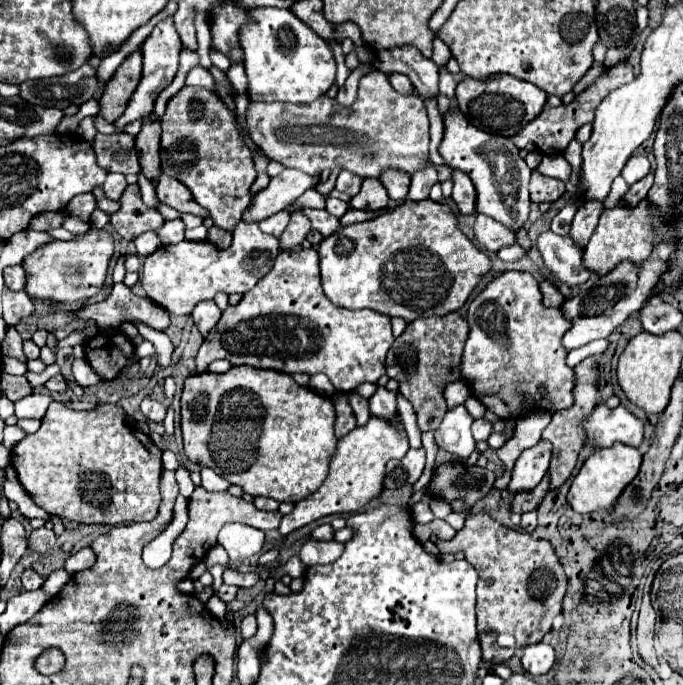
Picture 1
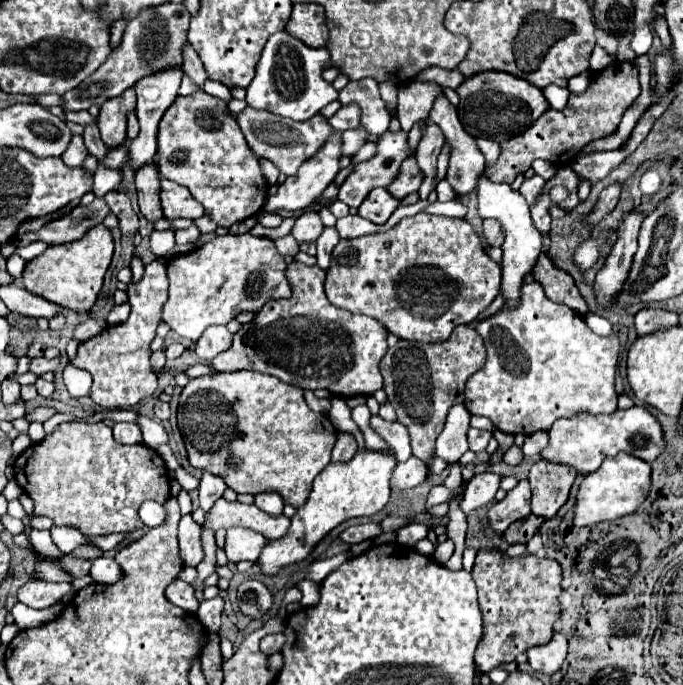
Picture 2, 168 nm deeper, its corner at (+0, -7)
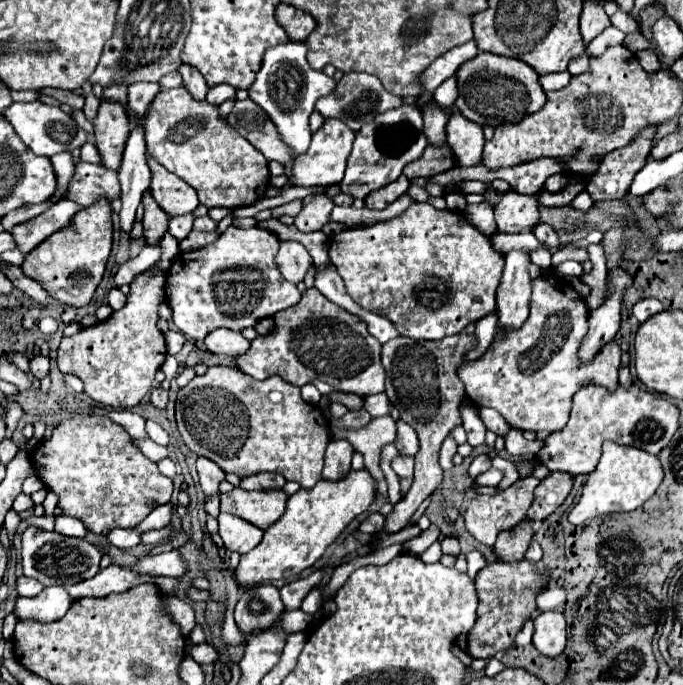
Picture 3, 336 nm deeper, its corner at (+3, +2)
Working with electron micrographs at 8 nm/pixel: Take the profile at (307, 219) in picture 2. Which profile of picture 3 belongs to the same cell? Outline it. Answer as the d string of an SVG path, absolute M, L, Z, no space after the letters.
M310 195L304 199L304 207L302 211L294 217L294 225L300 229L300 231L320 231L326 223L328 223L328 217L330 217L330 211L332 211L334 203L328 195Z

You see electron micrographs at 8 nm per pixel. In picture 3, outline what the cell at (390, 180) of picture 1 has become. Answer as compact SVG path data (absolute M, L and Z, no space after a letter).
M428 145L420 159L416 159L404 167L404 175L408 179L432 177L432 175L438 175L450 167L454 167L454 159L452 159L448 145L442 145L442 147Z

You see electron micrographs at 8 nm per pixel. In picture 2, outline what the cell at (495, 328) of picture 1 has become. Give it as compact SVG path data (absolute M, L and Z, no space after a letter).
M539 282L523 286L523 302L519 310L503 308L489 320L477 322L475 328L487 346L487 362L483 370L471 374L465 386L465 408L475 416L487 416L507 434L531 436L535 432L549 432L555 420L587 410L591 414L611 414L617 410L615 370L619 358L617 334L597 336L581 314L565 304L551 302Z

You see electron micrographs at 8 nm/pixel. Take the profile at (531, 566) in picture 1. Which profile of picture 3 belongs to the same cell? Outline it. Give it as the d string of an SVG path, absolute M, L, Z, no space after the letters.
M522 559L516 565L504 563L504 561L492 561L476 575L476 589L480 597L478 605L478 621L468 633L468 653L474 659L490 659L500 651L506 651L514 645L516 635L524 627L526 621L530 621L536 607L538 593L544 591L548 583L548 573L540 573L540 569L528 561Z

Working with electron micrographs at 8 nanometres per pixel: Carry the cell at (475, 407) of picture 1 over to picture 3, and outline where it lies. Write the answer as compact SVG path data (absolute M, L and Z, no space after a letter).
M480 409L480 419L484 421L486 429L488 431L494 431L496 435L504 435L510 431L508 423L504 421L504 417L498 413L498 411L492 411L492 409Z

